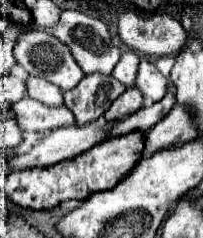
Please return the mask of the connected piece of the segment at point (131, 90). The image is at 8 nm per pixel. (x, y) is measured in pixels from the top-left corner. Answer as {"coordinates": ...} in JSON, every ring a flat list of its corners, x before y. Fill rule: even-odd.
{"coordinates":[[128,87,114,103,112,107,104,113,106,121,118,121,122,117,128,117,132,113,136,113,138,109,144,107,144,97,142,93,138,93,136,87]]}

